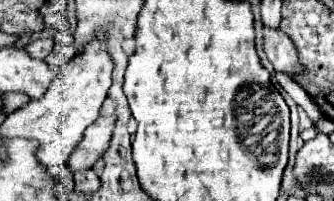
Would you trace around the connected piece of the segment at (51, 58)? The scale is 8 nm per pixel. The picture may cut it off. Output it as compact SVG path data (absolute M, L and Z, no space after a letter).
M56 45L56 49L44 59L50 67L62 67L66 61L70 61L70 57L74 57L76 55L76 49L72 47L72 45L68 45L68 47L62 47L62 45Z

